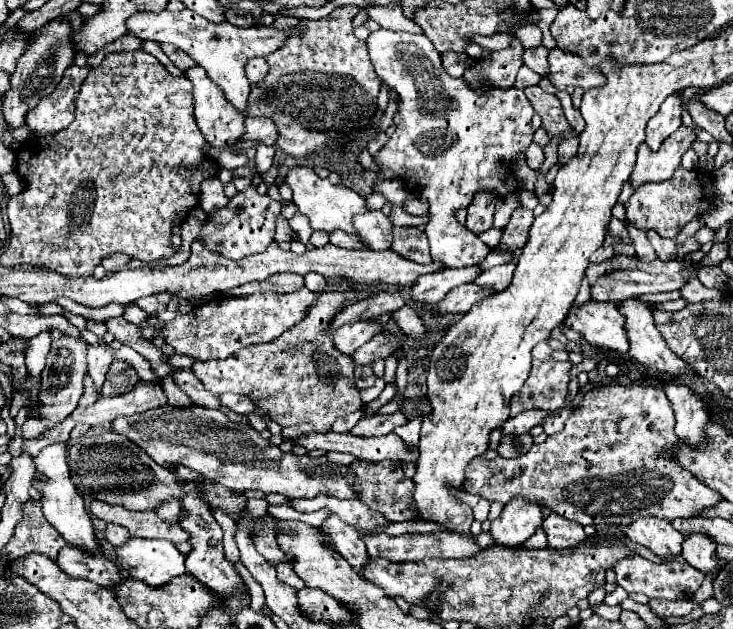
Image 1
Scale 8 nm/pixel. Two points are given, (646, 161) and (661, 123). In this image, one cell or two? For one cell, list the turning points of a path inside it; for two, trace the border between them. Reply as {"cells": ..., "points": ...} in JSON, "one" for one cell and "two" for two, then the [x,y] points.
{"cells":"two","points":[[645,142],[651,151],[658,151],[663,141],[677,131],[682,124]]}

